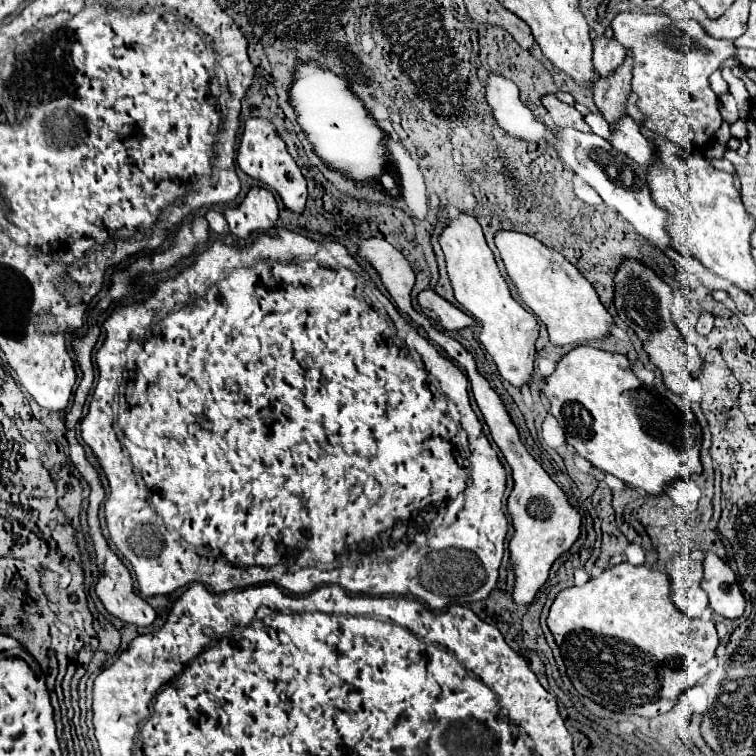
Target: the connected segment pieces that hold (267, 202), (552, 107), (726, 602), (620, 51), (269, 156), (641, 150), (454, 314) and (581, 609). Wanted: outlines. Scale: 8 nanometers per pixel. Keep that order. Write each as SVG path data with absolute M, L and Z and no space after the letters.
M251 188L241 204L225 208L229 230L239 238L249 238L253 232L267 232L279 218L279 208L267 188Z
M545 94L541 98L541 104L547 108L549 116L553 118L555 126L573 126L575 130L581 130L581 132L591 132L591 128L585 124L583 116L569 104L563 104L555 98L555 94Z
M711 550L705 552L703 558L703 580L701 588L709 596L709 606L725 616L725 618L739 618L745 610L745 596L737 584L737 576L733 570Z
M597 36L593 40L593 66L601 76L613 74L613 70L623 62L625 48L607 36Z
M247 118L245 120L241 146L237 150L237 162L245 174L265 182L271 190L275 190L289 210L303 212L305 200L307 200L307 184L305 184L305 178L303 178L299 166L295 164L293 156L287 152L287 144L279 136L273 122L269 122L265 118Z
M629 116L621 118L621 122L617 124L615 132L611 134L611 144L641 166L649 166L655 160L653 146L641 136L637 122L633 122Z
M427 288L423 292L419 292L419 306L421 306L421 312L439 322L439 326L443 326L445 330L463 330L463 328L473 328L477 322L465 314L463 310L459 310L457 306L453 306L451 302L447 302L445 298L441 298L433 288Z
M629 562L605 570L583 586L561 590L549 610L547 626L561 650L567 676L579 694L611 712L637 714L645 718L665 714L687 688L705 678L705 662L715 656L719 644L713 622L693 620L673 606L665 572L649 570L647 566L633 566Z

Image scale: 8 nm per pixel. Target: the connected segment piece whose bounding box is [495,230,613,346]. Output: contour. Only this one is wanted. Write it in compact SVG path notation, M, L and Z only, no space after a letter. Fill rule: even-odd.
M499 230L495 234L495 246L501 252L505 270L521 300L537 318L543 320L549 340L555 346L567 346L575 342L579 344L581 340L595 340L609 334L607 326L613 324L613 318L599 302L595 288L557 250L547 248L537 238L515 230Z

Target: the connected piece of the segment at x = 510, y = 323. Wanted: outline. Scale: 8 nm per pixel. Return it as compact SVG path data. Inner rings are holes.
M465 212L457 218L449 218L439 234L439 244L445 254L447 272L455 290L455 298L463 308L481 324L479 340L485 350L493 356L499 374L513 386L529 384L533 374L535 340L539 336L539 324L531 312L511 296L507 282L503 280L491 248L485 242L479 222Z

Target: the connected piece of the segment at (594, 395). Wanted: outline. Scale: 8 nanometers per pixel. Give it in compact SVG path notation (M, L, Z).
M577 346L557 362L555 372L545 378L541 392L551 402L549 412L557 418L567 442L577 450L577 454L587 458L595 468L621 478L627 486L641 488L647 494L661 494L665 484L701 472L701 426L697 418L687 414L687 428L683 428L673 418L671 402L659 396L653 388L647 388L633 374L629 360L623 354L611 354L593 346Z

